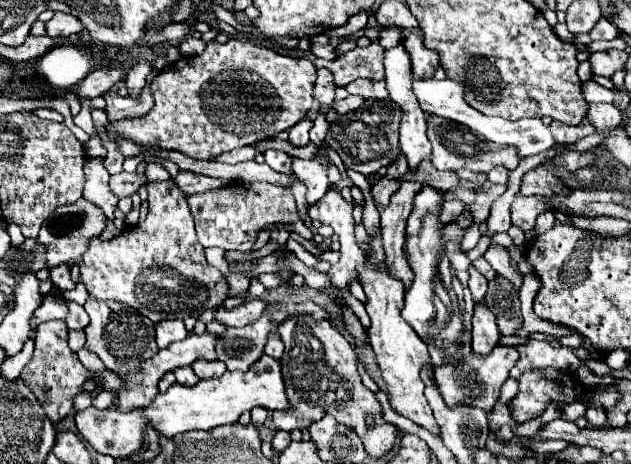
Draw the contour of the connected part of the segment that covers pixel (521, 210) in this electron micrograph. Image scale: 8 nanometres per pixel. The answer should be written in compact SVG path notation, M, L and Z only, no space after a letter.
M517 196L513 206L511 206L513 226L519 226L523 232L529 232L531 226L535 226L537 216L545 210L545 206L547 206L547 202L541 200L541 198L535 198L535 196L529 196L529 198Z

